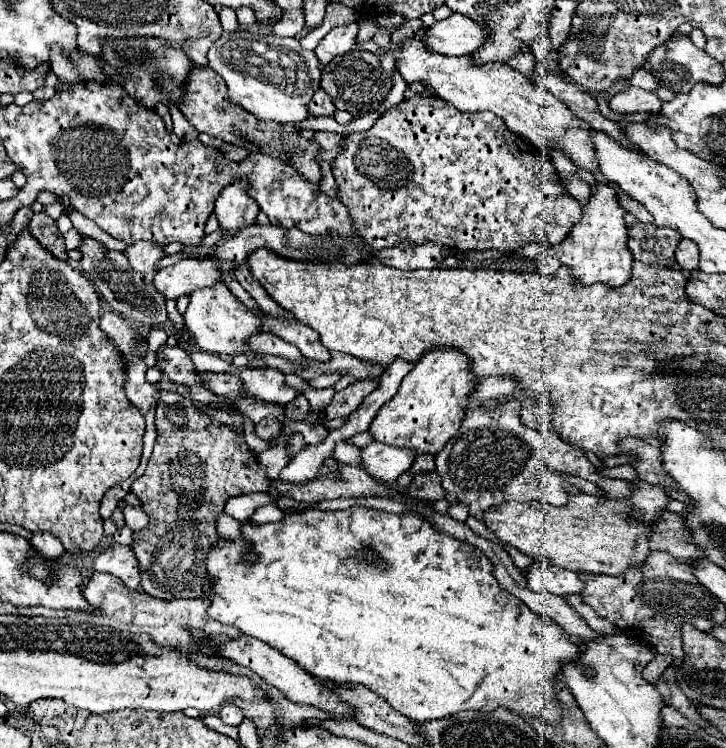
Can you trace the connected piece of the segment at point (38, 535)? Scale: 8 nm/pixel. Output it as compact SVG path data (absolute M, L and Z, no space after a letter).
M34 532L30 536L30 544L46 558L60 558L60 554L64 552L62 542L56 536L50 536L50 532Z

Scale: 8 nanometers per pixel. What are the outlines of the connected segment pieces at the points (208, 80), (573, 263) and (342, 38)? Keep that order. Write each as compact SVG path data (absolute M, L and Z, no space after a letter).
M192 66L190 76L188 76L188 84L186 84L184 102L180 102L180 112L200 132L206 132L214 138L228 142L228 144L246 148L248 152L262 152L272 158L280 158L284 164L294 166L296 172L306 182L318 184L322 180L322 170L318 164L320 144L316 144L314 140L304 140L292 124L276 124L276 122L258 120L254 114L250 114L242 106L234 104L228 98L228 88L226 88L222 76L218 76L210 68Z
M596 184L590 202L582 206L582 220L572 228L568 238L558 246L550 246L550 256L570 268L570 276L580 284L608 284L610 288L624 286L632 278L632 252L628 250L628 230L624 222L626 210L618 204L614 188Z
M352 22L352 24L344 24L344 26L338 26L334 30L330 30L318 44L318 48L314 50L320 64L326 66L334 56L338 54L344 54L354 46L354 40L356 40L356 34L358 34L358 24Z

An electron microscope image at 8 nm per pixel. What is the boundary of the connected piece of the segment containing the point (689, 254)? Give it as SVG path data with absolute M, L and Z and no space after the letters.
M682 238L676 248L676 262L684 270L698 270L698 248L692 240Z

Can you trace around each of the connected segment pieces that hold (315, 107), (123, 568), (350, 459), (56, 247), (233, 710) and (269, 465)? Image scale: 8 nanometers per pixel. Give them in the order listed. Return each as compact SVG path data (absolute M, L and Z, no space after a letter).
M322 88L314 94L314 100L310 102L310 114L312 116L332 116L334 114L334 104L330 100L330 96L326 96L326 92L322 92Z
M112 542L110 548L104 550L94 560L94 570L118 576L130 590L138 590L138 586L140 586L138 560L134 560L132 548L128 548L128 546Z
M338 442L338 444L336 444L334 458L336 458L338 462L360 466L360 464L358 464L358 460L356 460L356 456L358 456L358 448L354 448L352 444L348 444L348 442Z
M40 212L40 214L32 216L28 228L36 236L36 240L40 244L44 244L46 250L50 250L60 260L68 260L66 246L64 246L64 238L62 238L56 222L46 212Z
M226 704L226 706L222 706L218 718L220 718L224 724L228 724L228 726L238 726L238 724L242 722L244 714L242 714L242 710L240 710L238 706L234 706L234 704Z
M292 432L280 436L276 446L272 446L272 448L268 448L268 450L264 450L262 454L256 456L260 468L262 468L272 480L276 480L278 474L282 472L282 468L290 462L290 458L288 458L290 454L288 454L288 450L286 450L286 444L290 442L290 436L292 436Z

